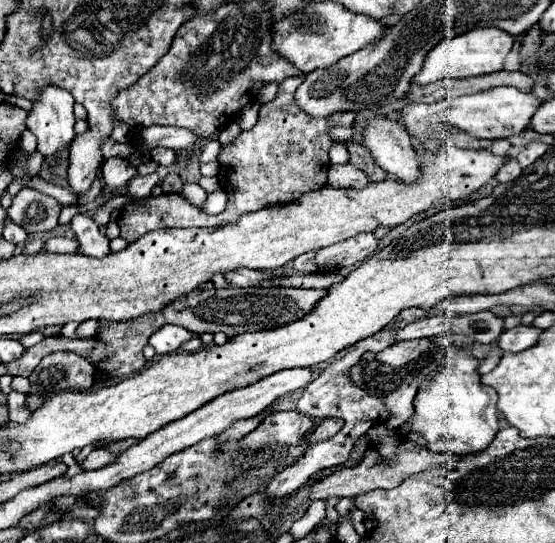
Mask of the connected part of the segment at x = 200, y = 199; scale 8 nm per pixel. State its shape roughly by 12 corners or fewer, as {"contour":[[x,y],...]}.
{"contour":[[184,183],[181,195],[197,207],[203,206],[207,193],[200,185]]}

